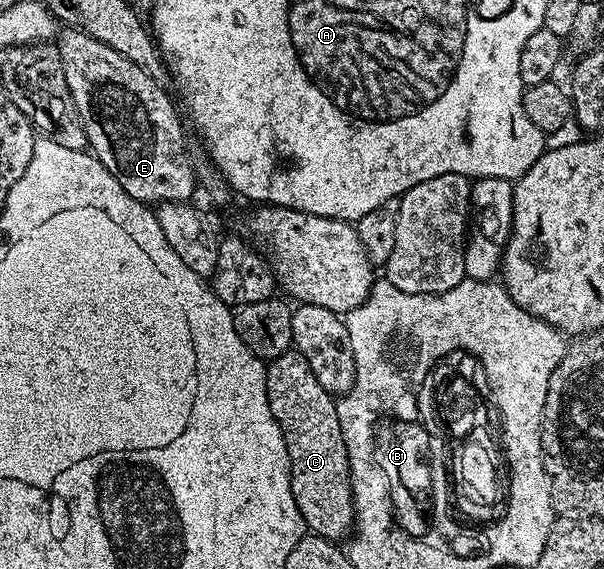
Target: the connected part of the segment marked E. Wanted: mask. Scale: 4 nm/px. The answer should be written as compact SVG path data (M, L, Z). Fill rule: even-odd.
M66 29L63 32L63 35L61 32L57 36L56 46L60 53L60 61L64 65L64 77L68 81L68 89L72 93L72 101L76 101L76 109L84 121L89 150L102 162L104 169L108 169L108 173L112 173L112 177L116 177L116 181L120 181L124 193L128 193L128 197L132 197L136 201L147 205L157 205L159 203L185 203L193 200L195 198L193 196L194 191L196 192L194 163L192 159L186 156L186 145L182 141L182 125L178 121L178 113L174 109L169 95L162 89L163 84L159 80L152 78L144 69L140 69L140 65L128 61L128 57L124 57L124 53L116 53L116 49L104 45L104 41L96 41L96 37L92 37L83 31Z

